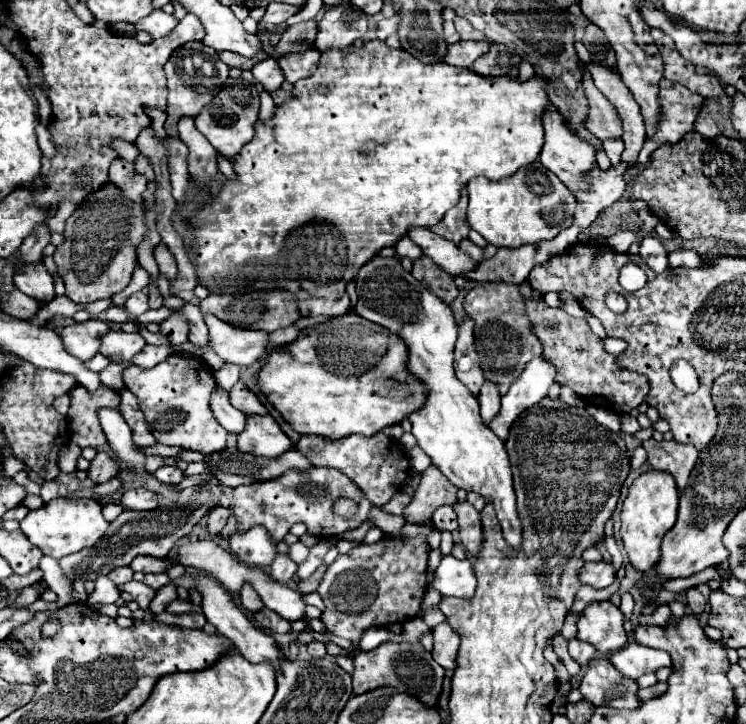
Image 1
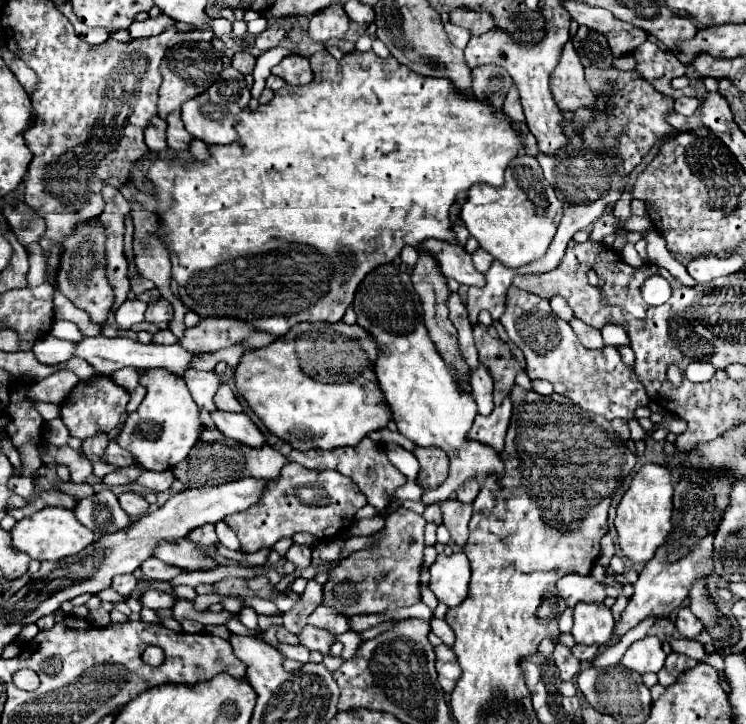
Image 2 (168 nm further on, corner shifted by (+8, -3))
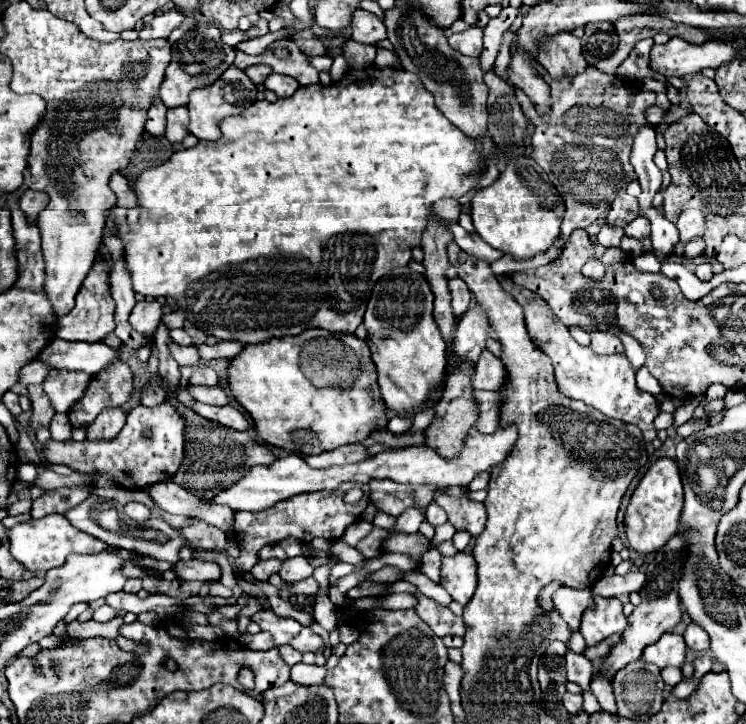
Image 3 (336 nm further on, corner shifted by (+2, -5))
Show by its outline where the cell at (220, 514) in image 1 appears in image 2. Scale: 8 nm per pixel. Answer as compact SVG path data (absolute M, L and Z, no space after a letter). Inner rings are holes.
M206 524L206 526L200 526L200 528L194 528L188 538L198 544L198 546L216 546L218 544L218 536L216 536L216 530L214 530L214 524Z

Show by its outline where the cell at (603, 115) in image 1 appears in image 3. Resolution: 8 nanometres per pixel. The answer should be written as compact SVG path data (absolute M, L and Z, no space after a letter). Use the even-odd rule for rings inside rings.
M558 34L546 40L538 52L538 62L548 70L552 78L572 78L586 70L580 40L572 34Z

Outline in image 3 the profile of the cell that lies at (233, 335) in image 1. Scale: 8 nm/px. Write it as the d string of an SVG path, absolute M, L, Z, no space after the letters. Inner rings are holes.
M54 338L38 356L52 368L66 368L66 370L82 370L94 376L108 364L122 358L122 352L110 348L104 342L72 342Z

